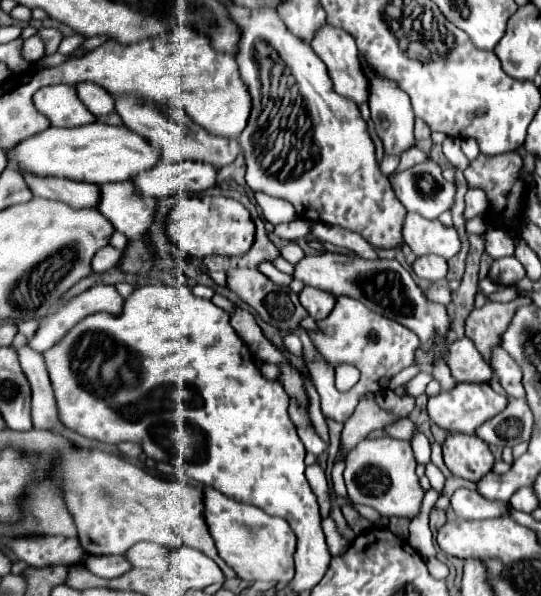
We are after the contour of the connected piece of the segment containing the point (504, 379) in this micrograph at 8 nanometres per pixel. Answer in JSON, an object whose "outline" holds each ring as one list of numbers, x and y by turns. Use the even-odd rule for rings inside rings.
{"outline":[[494,348,492,352,492,364,496,368,496,374,500,376,502,388,508,392,510,398,524,398,524,386,522,386,522,368,508,356,506,350]]}

